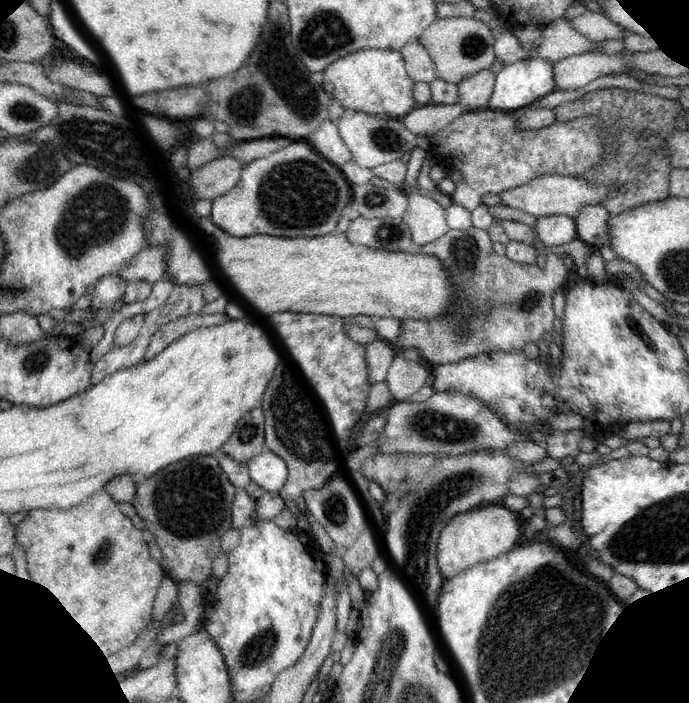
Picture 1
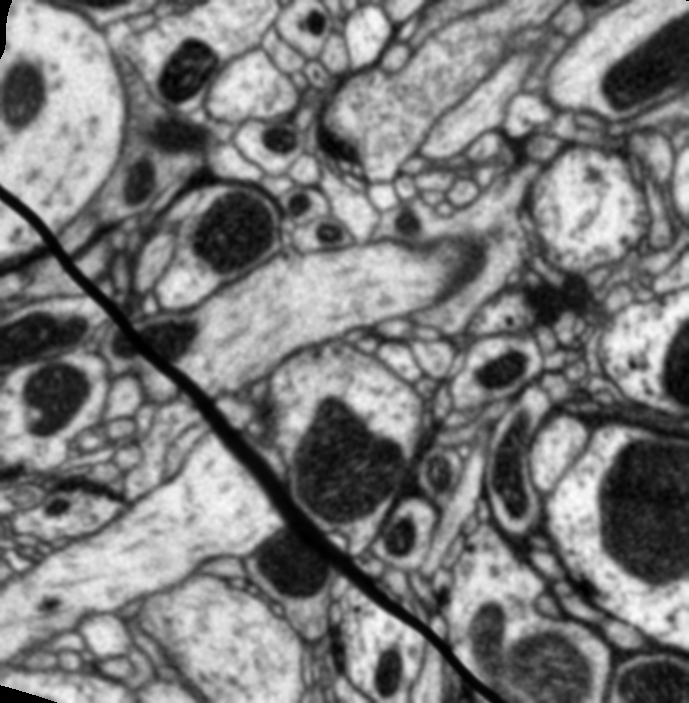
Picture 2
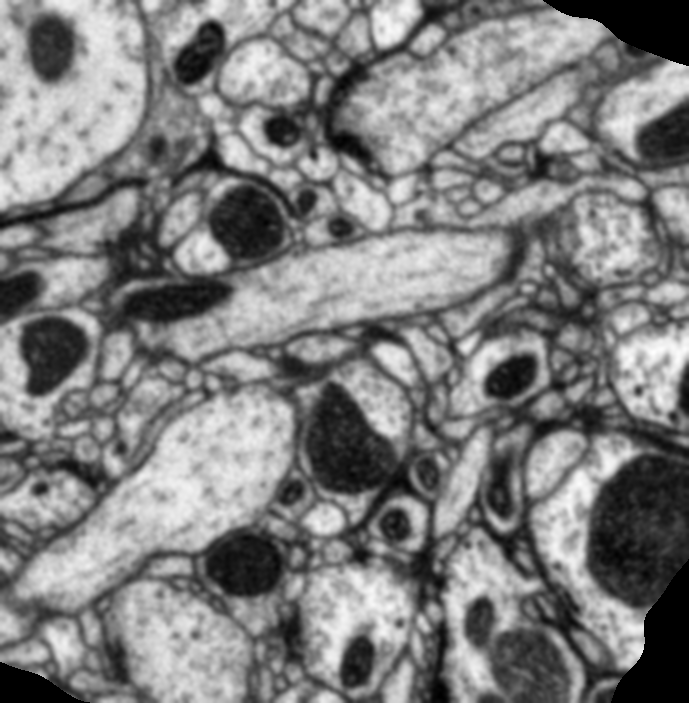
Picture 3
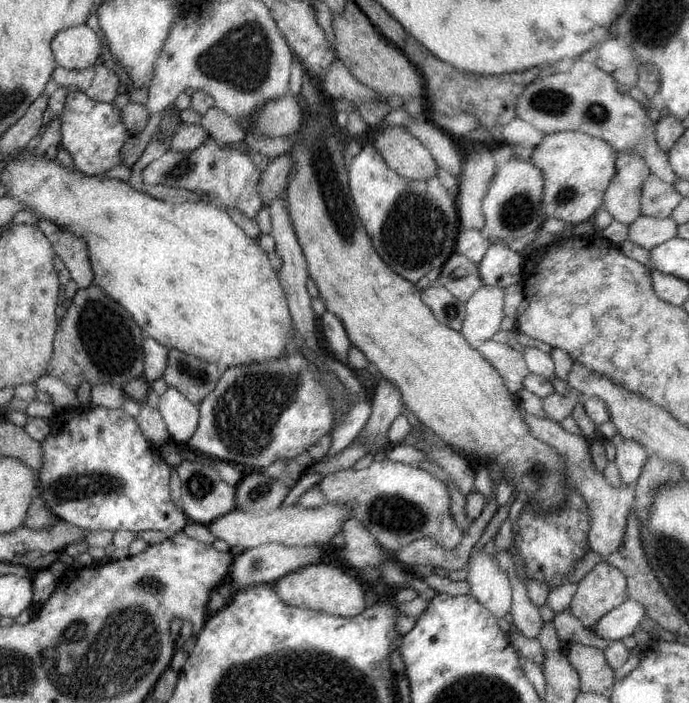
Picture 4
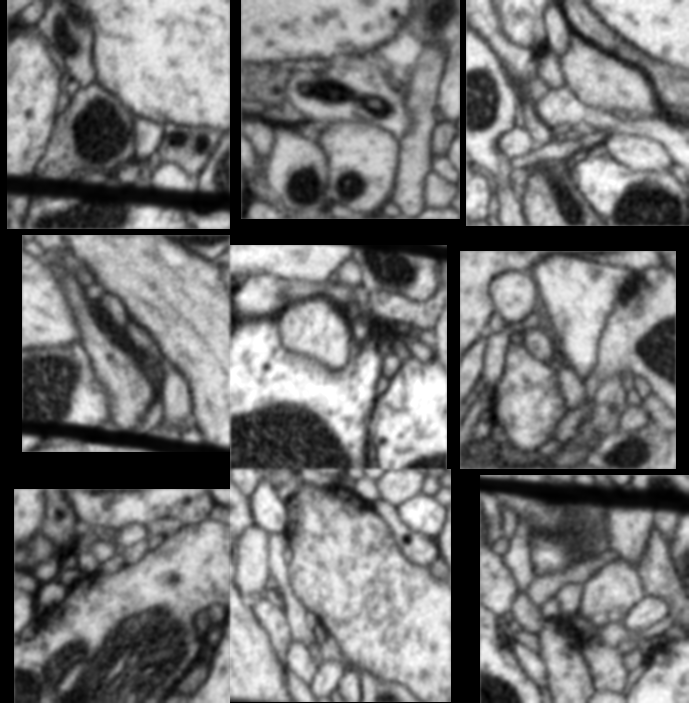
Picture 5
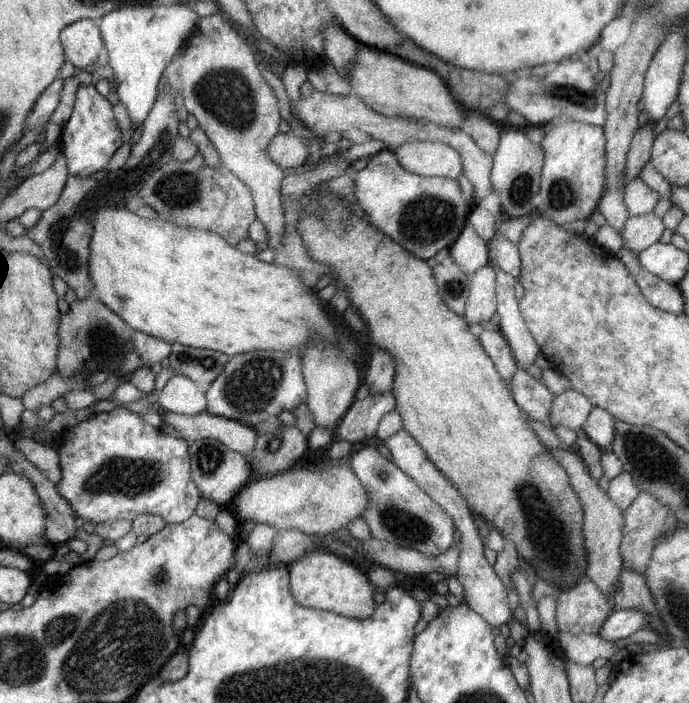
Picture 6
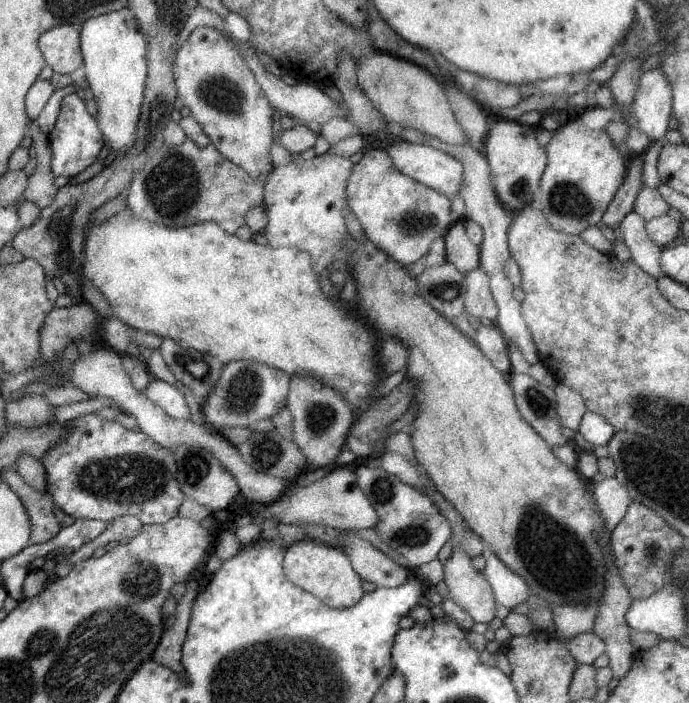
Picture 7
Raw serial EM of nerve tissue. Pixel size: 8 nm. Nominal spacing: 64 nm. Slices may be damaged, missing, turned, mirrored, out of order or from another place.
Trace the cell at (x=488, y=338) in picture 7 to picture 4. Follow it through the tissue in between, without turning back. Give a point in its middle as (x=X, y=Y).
(x=510, y=363)

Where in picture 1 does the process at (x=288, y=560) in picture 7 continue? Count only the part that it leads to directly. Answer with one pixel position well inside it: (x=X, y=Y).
(x=486, y=533)

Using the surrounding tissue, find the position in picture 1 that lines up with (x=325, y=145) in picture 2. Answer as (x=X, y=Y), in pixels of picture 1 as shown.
(x=422, y=156)

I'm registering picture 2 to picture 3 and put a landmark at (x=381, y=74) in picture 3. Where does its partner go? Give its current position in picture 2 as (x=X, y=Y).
(x=359, y=87)

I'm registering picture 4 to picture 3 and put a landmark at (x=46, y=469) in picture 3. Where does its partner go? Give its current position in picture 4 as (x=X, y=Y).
(x=127, y=116)

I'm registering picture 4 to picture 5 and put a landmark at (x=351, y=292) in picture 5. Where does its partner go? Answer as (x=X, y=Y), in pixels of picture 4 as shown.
(x=360, y=552)

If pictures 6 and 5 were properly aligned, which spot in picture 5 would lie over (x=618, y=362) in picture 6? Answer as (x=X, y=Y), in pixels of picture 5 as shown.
(x=373, y=617)

